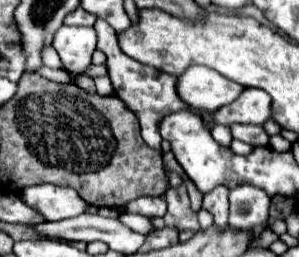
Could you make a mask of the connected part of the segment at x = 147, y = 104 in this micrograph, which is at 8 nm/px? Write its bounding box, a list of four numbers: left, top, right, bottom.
[94,17,190,151]

